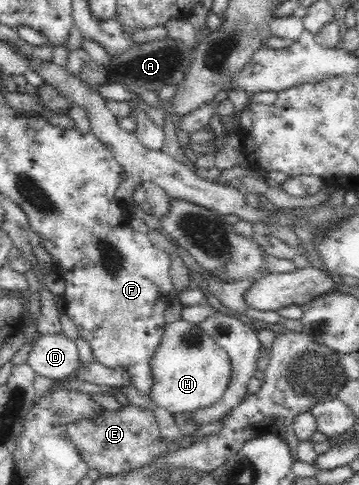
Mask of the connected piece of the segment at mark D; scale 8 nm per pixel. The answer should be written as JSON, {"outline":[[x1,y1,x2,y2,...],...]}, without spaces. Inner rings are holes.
{"outline":[[47,334,34,341,27,363,35,375,56,381,72,375,78,361,75,341,63,334]]}

